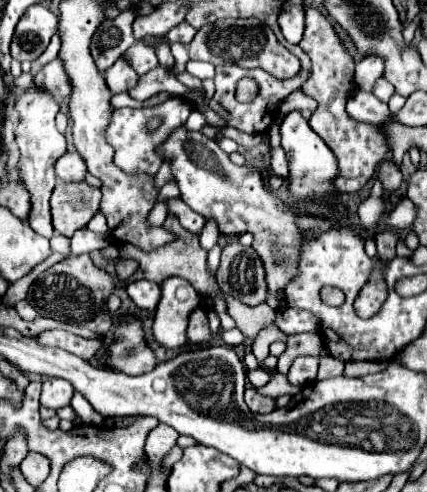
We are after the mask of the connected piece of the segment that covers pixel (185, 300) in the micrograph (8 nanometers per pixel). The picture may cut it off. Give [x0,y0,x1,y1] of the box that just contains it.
[153,278,201,348]

